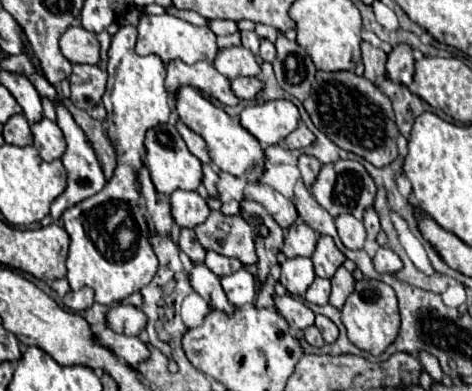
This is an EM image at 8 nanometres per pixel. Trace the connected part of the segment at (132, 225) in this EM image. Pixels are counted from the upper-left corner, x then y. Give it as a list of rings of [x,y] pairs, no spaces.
[[[133,25],[121,27],[111,41],[109,49],[109,81],[103,95],[107,109],[109,141],[117,155],[117,167],[105,187],[93,197],[69,207],[63,213],[63,227],[71,237],[67,257],[67,281],[73,291],[83,285],[95,291],[95,301],[101,305],[119,303],[135,291],[141,291],[159,269],[157,255],[149,243],[147,219],[141,209],[139,171],[145,167],[145,133],[169,121],[171,105],[165,87],[165,65],[157,55],[141,57],[135,53],[137,29]]]

